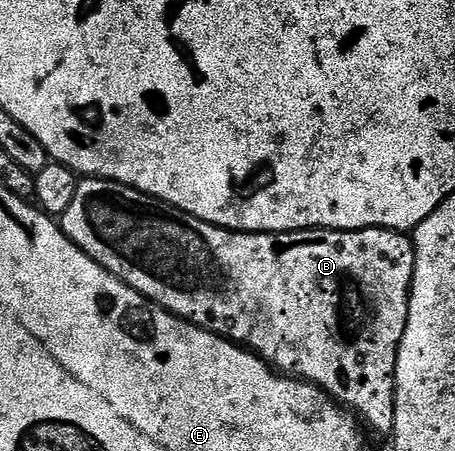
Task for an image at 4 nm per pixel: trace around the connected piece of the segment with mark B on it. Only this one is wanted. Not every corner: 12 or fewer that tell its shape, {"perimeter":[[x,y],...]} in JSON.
{"perimeter":[[103,177],[60,230],[391,434],[416,252],[237,233]]}

